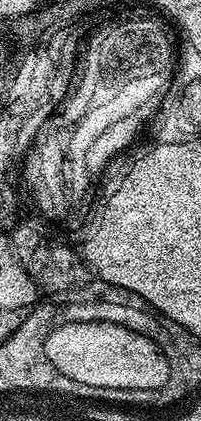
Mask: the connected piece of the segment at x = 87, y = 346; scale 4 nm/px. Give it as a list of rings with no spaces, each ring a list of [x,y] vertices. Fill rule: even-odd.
[[[68,322],[51,331],[45,350],[47,360],[62,374],[66,370],[163,370],[169,375],[171,359],[158,351],[153,340],[114,323]]]

